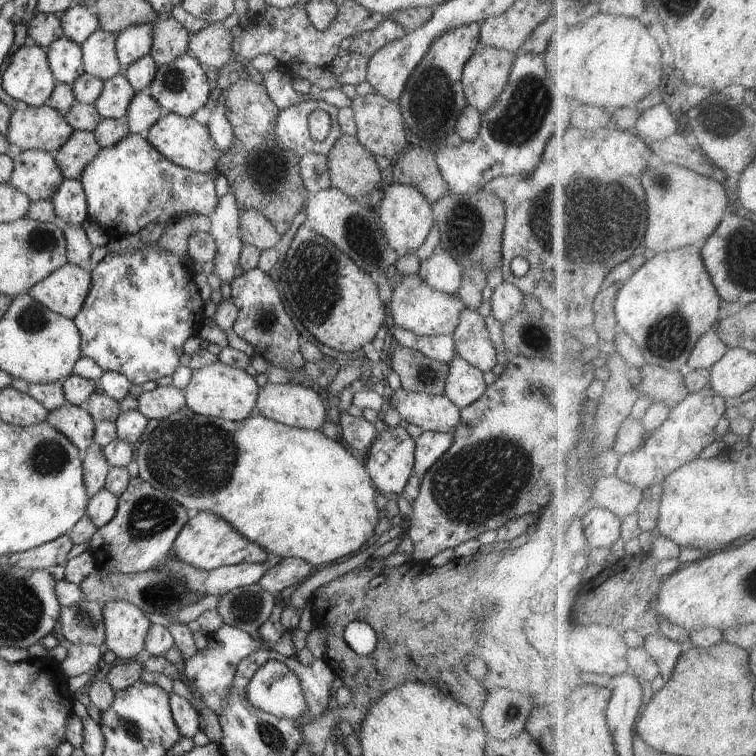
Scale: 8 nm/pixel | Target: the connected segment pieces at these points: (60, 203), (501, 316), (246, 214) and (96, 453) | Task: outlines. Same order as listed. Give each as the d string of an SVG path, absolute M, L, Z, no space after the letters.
M64 179L50 198L59 223L80 224L89 219L87 200L79 179Z
M503 281L494 288L489 302L491 315L501 323L508 322L524 309L524 293L510 282Z
M242 210L240 212L240 240L244 245L252 245L258 250L274 248L281 234L275 226L264 218L257 210Z
M93 444L86 450L82 468L84 486L86 486L88 496L92 497L105 488L107 474L111 466L109 462L106 462L101 448Z

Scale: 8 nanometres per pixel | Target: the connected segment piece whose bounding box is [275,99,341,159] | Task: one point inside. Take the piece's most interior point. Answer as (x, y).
(291, 129)

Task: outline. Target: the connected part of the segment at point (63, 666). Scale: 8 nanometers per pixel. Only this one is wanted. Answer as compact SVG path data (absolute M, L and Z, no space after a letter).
M69 645L67 656L60 663L60 670L69 679L101 665L104 649L94 645Z

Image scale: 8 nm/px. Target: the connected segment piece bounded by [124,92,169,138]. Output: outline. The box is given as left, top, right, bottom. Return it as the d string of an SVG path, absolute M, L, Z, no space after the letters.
M138 92L132 97L124 119L130 134L138 134L146 138L150 127L168 113L152 96Z

